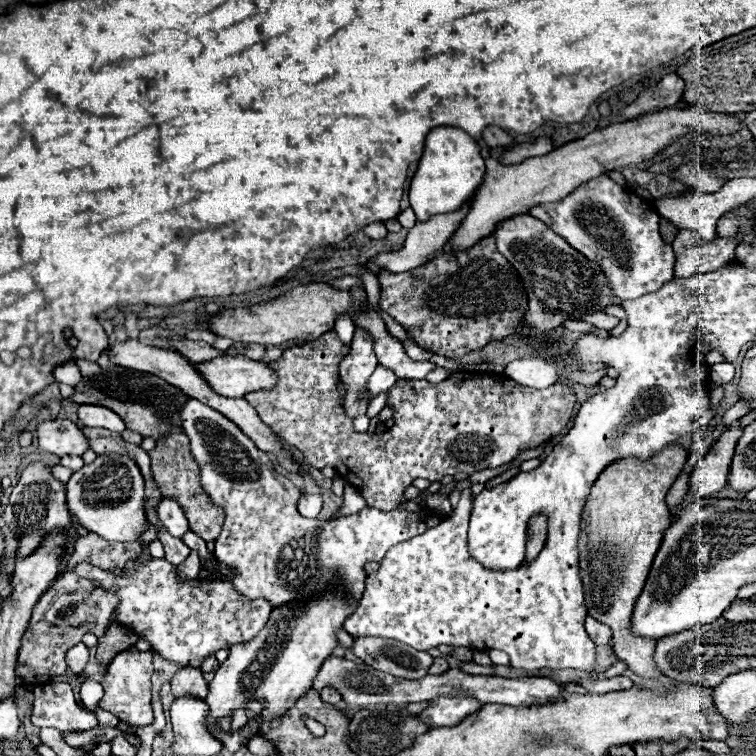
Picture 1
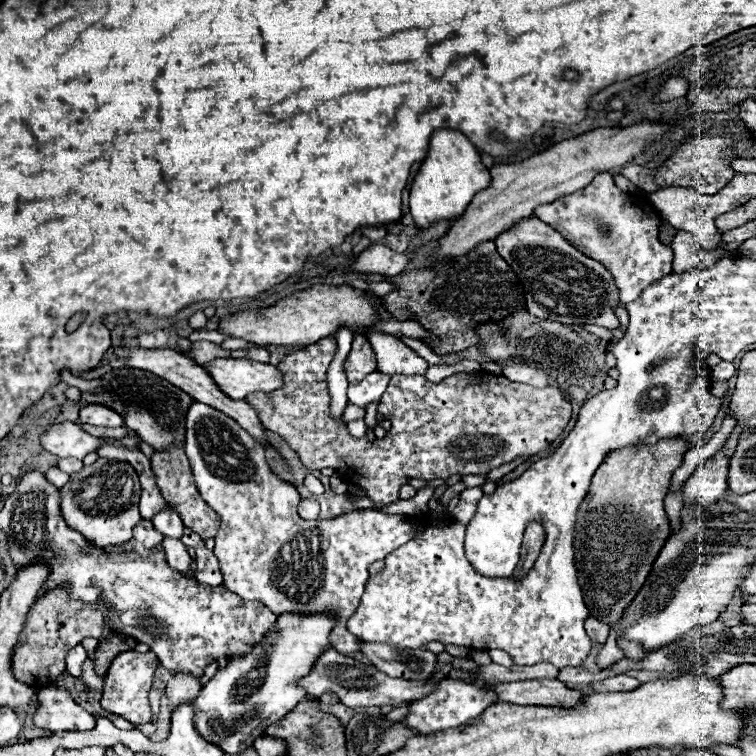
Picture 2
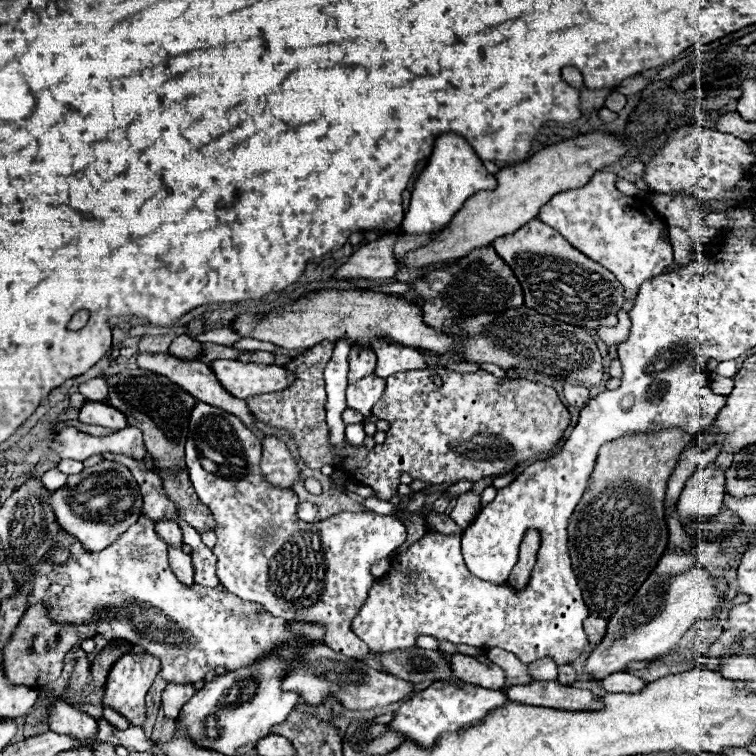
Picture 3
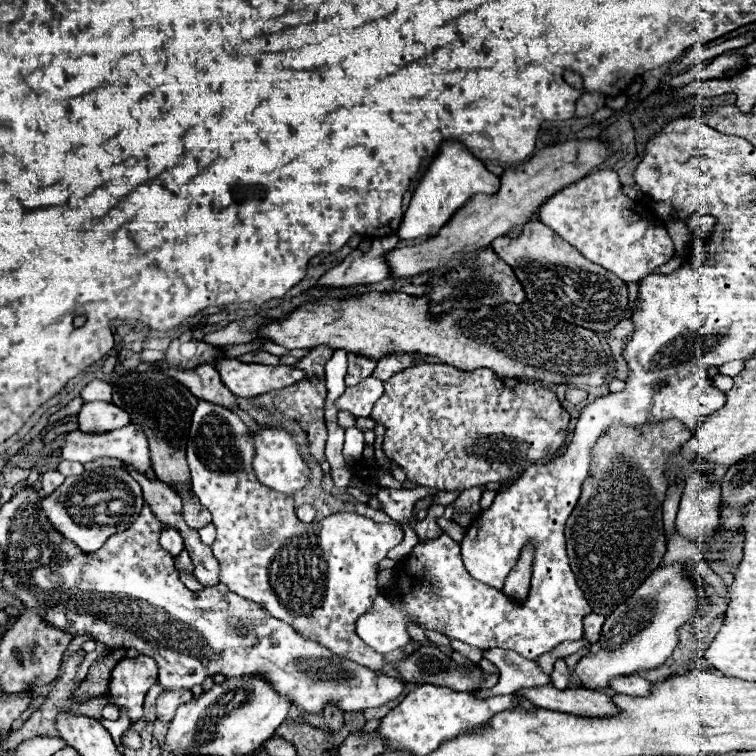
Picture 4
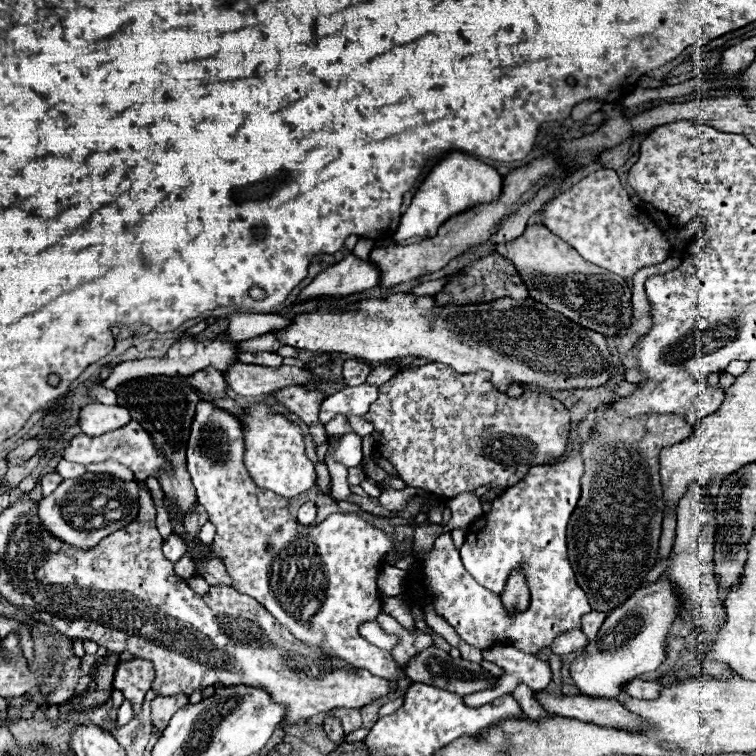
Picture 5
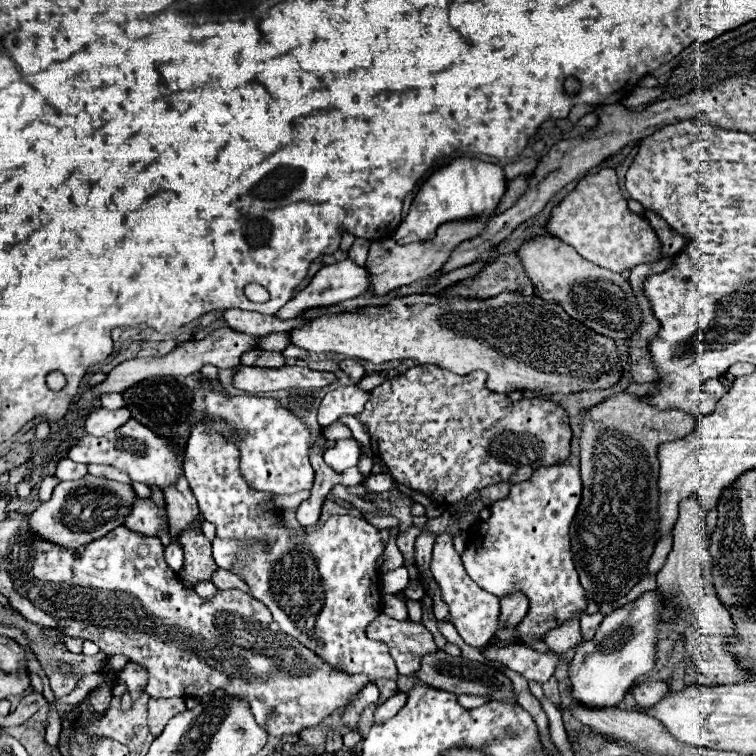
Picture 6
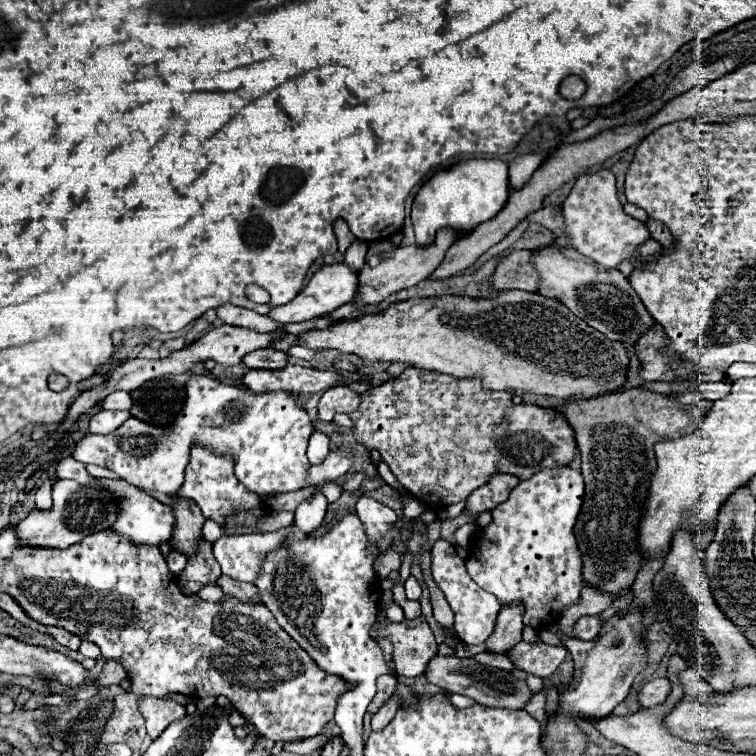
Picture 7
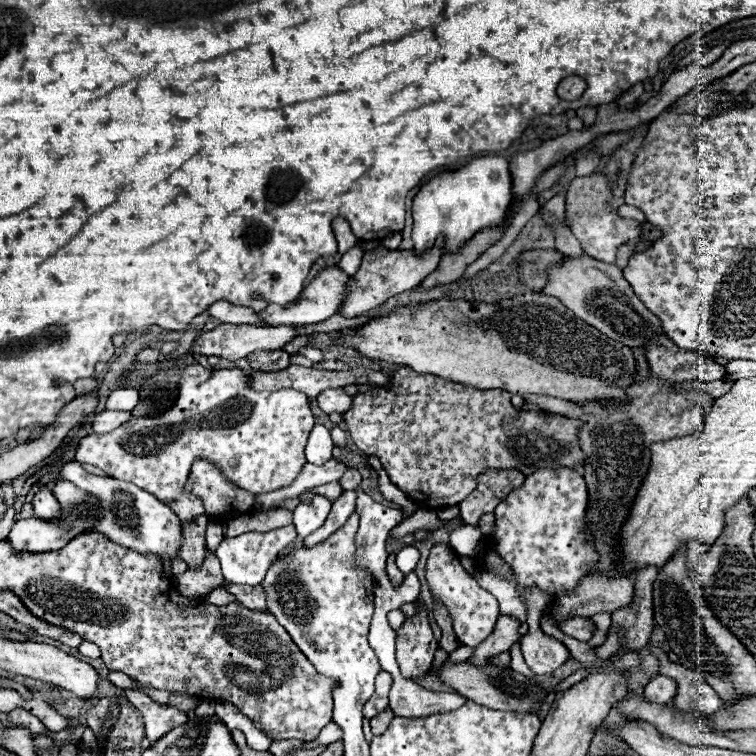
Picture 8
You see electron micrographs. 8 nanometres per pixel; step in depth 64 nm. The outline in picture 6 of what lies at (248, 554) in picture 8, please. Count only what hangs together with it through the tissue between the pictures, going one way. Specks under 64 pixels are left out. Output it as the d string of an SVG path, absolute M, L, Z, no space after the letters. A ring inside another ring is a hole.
M216 537L212 541L212 556L216 560L216 564L224 570L232 570L234 554L242 545L243 542L238 540L222 540Z

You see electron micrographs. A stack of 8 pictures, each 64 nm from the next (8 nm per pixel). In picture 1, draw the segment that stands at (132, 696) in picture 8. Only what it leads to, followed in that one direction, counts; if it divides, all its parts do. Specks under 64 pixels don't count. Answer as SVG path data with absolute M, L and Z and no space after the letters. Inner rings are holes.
M184 666L172 678L172 694L174 696L190 694L190 696L204 698L204 696L208 696L208 692L210 692L210 686L202 678L202 670L198 670L198 668Z

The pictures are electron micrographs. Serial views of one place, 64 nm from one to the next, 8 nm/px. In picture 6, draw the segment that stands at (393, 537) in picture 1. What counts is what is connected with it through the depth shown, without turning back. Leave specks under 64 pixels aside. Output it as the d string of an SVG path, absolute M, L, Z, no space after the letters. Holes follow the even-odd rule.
M204 418L202 426L192 428L186 456L184 456L184 474L190 482L198 506L204 512L204 520L216 524L216 536L222 540L242 540L248 546L242 546L236 552L236 562L232 572L248 584L250 596L264 602L272 612L274 620L284 632L294 636L300 644L314 650L332 664L336 670L346 674L368 674L370 678L396 680L398 670L384 642L374 642L366 638L368 624L382 612L382 594L378 588L378 570L376 560L382 556L386 544L380 538L380 530L368 524L364 518L340 514L330 516L320 530L304 532L290 530L286 524L280 526L282 508L274 506L274 494L256 492L250 488L240 474L240 450L236 446L236 432L226 426L220 418Z

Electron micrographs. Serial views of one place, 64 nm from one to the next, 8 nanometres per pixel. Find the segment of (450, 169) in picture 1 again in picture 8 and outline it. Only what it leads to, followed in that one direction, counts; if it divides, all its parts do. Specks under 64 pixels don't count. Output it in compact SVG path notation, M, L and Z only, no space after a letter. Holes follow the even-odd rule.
M476 158L456 172L438 174L414 196L414 250L426 252L434 246L438 234L446 236L444 252L456 250L460 244L464 244L464 240L470 240L476 232L480 232L480 228L502 222L510 202L512 178L508 172L508 160L504 158Z

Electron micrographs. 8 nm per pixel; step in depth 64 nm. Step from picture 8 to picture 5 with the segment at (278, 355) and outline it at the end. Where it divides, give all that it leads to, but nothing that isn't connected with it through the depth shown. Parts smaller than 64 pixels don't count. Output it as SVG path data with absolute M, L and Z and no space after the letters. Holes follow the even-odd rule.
M244 352L244 354L238 354L238 362L278 368L278 366L282 366L282 356L278 356L274 352Z

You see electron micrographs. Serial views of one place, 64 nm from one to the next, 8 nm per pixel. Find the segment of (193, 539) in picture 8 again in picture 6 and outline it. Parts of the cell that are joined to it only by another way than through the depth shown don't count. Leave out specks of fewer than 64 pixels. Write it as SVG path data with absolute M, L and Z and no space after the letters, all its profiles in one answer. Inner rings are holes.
M184 474L164 488L164 498L166 498L166 512L168 512L168 524L170 524L170 538L178 540L182 530L186 530L192 522L196 522L198 516L198 504L196 498L192 496L190 484Z

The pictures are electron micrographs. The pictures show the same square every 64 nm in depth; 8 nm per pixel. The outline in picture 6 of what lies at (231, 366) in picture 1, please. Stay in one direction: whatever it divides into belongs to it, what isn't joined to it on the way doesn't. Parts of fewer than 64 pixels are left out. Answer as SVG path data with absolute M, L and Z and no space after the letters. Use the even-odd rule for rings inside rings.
M238 366L232 378L234 388L246 394L262 394L262 392L284 390L284 388L318 390L332 382L336 382L336 376L332 372L316 372L300 366L282 366L282 368Z

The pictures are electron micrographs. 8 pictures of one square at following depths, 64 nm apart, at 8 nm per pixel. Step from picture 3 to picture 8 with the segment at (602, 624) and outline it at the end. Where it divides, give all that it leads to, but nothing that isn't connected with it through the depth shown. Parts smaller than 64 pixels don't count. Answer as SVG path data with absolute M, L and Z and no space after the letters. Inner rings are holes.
M576 616L572 620L566 620L566 622L558 624L558 626L560 626L560 630L564 634L568 634L568 636L572 636L576 640L582 640L582 642L588 642L596 632L596 626L594 626L592 618L578 618Z

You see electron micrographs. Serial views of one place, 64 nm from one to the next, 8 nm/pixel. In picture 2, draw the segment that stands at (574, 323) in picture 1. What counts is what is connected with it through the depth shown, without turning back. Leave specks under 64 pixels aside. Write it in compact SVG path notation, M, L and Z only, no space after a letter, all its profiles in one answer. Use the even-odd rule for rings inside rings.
M583 324L581 325L582 328L592 334L595 334L597 337L600 339L606 341L606 342L612 342L614 340L614 335L612 330L606 330L606 328L600 328L599 326L596 325L591 325L591 324Z

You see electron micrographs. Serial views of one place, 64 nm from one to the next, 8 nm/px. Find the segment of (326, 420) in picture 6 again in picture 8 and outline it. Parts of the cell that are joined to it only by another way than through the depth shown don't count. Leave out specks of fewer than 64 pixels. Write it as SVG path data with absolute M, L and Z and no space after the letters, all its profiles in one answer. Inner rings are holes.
M332 388L332 390L324 390L318 398L318 406L320 410L330 416L332 412L348 412L354 404L352 404L352 396L346 394L344 388Z

